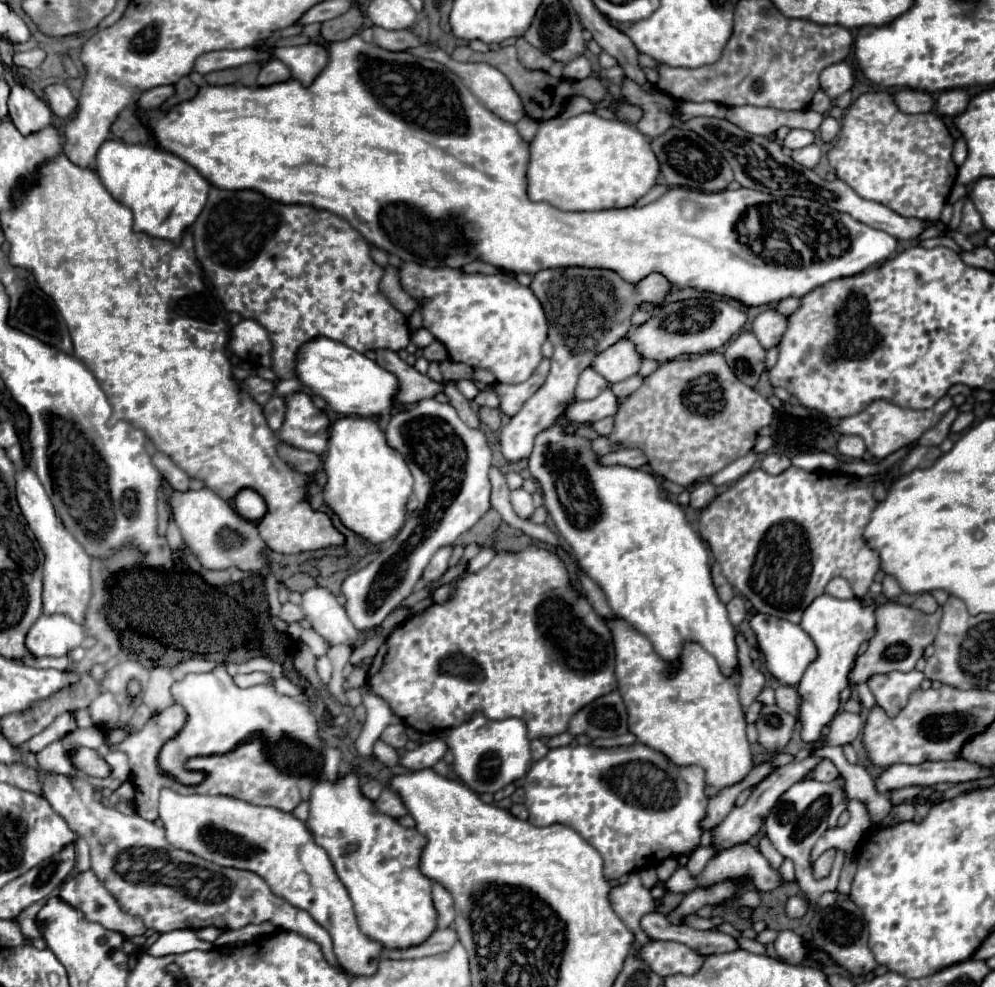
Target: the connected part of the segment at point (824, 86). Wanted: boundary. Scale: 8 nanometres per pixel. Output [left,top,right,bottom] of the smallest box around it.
[820,63,852,99]

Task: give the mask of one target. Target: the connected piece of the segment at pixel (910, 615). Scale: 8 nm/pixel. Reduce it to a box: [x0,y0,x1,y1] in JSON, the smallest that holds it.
[848,601,942,685]

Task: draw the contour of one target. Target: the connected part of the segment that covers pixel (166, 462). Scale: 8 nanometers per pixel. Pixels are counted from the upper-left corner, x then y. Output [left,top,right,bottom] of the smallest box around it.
[152,453,190,491]

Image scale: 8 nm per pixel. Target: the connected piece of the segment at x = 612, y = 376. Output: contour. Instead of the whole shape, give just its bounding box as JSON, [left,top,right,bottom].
[592,339,642,383]

